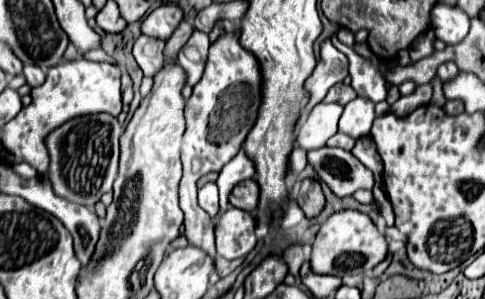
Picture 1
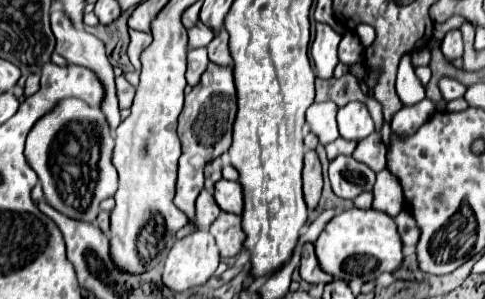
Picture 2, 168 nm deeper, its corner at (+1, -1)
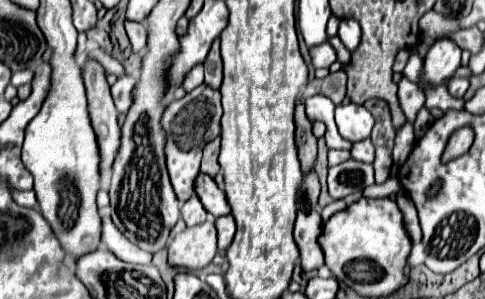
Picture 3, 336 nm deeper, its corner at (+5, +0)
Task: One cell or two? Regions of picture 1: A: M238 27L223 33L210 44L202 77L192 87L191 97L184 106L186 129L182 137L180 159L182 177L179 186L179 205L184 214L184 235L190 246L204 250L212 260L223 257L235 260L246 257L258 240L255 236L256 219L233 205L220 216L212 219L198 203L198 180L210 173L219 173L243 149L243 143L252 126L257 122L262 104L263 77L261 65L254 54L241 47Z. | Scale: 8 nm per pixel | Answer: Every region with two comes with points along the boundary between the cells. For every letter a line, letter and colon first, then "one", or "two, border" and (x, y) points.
A: two, border (215, 220), (213, 236), (218, 255)

